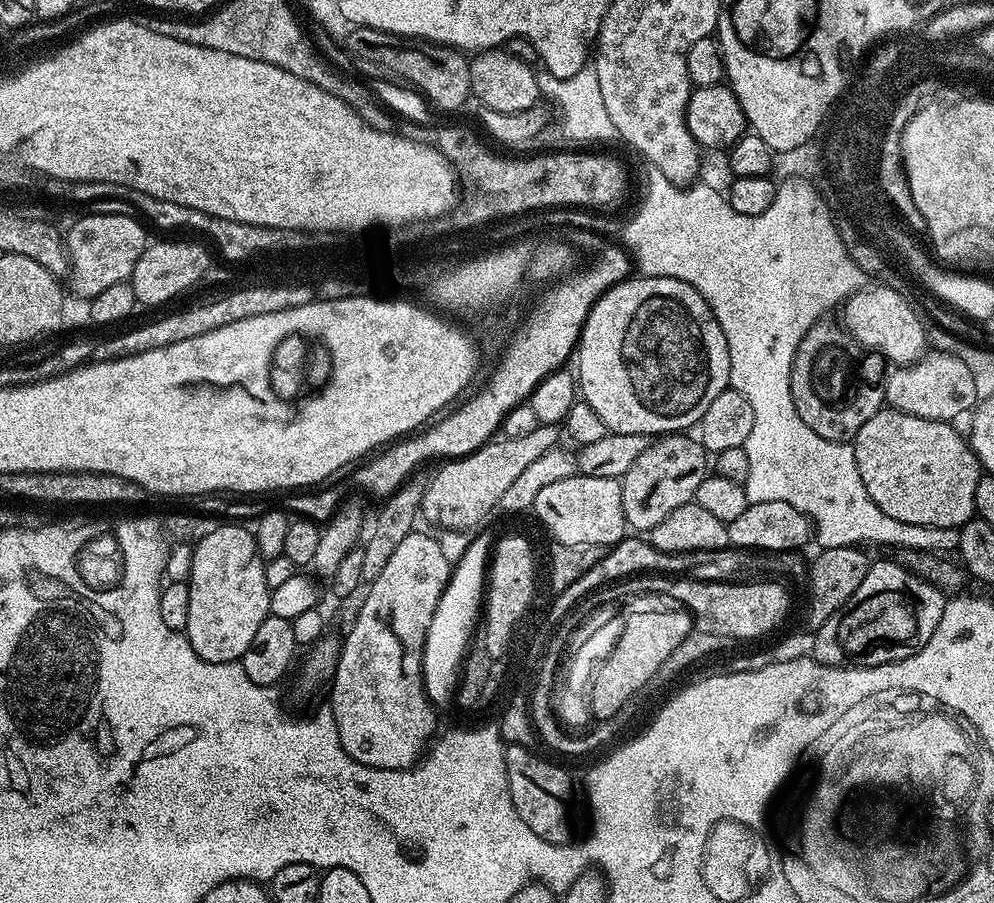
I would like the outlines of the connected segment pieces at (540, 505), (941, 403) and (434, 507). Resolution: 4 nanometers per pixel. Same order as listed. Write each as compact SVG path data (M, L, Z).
M583 474L562 478L562 482L553 482L539 492L535 512L549 532L548 536L558 543L578 546L584 542L598 542L611 546L626 535L620 480L614 478L594 478Z
M929 351L920 357L919 360L907 365L897 367L896 372L892 372L888 376L888 381L883 381L884 399L887 407L905 412L906 414L914 414L918 418L926 418L927 420L946 420L956 422L963 412L971 413L974 405L977 403L976 396L976 376L977 373L962 362L961 358L953 356L951 352Z
M537 424L530 434L511 438L489 439L469 456L449 459L432 476L428 489L423 489L419 511L432 524L444 524L452 516L456 528L472 528L479 520L484 520L500 503L502 494L530 466L530 462L540 458L546 450L561 443L562 432L554 424Z

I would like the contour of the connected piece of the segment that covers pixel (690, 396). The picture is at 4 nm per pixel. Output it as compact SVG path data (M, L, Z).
M637 275L603 292L584 320L575 360L581 399L598 413L609 432L618 434L653 437L687 431L699 423L714 398L729 387L726 334L722 334L722 326L718 326L718 318L714 318L702 294L678 278Z

